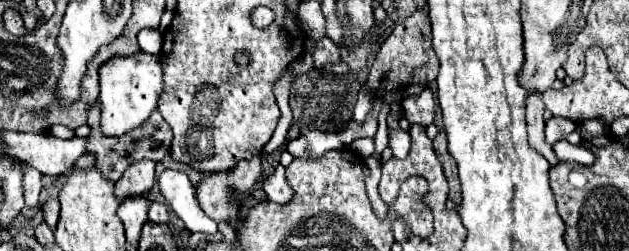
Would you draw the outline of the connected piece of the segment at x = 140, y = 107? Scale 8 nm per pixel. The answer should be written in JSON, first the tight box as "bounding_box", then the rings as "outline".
{"bounding_box":[99,52,163,136],"outline":[[[137,52],[131,56],[113,56],[99,68],[99,84],[101,84],[101,128],[107,136],[121,136],[137,124],[143,124],[153,106],[157,106],[163,80],[161,80],[161,60],[159,56],[149,56],[145,52]]]}

